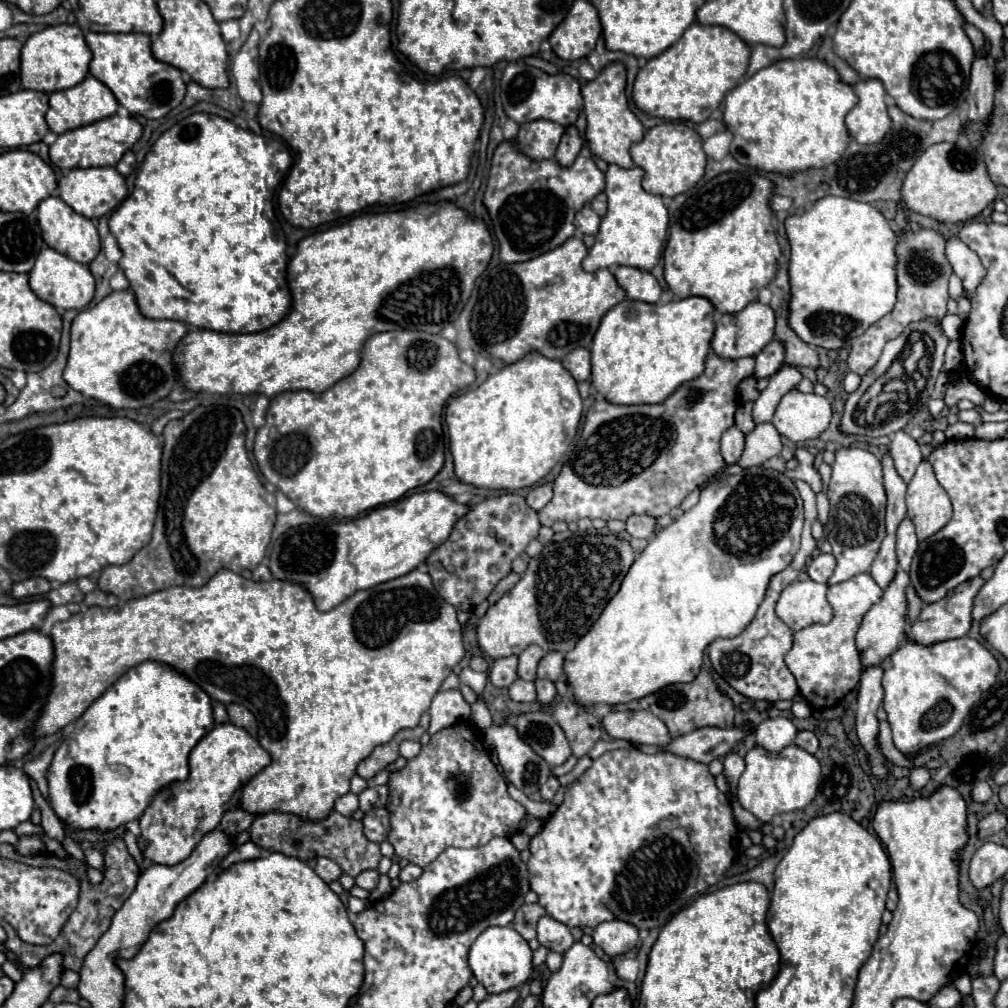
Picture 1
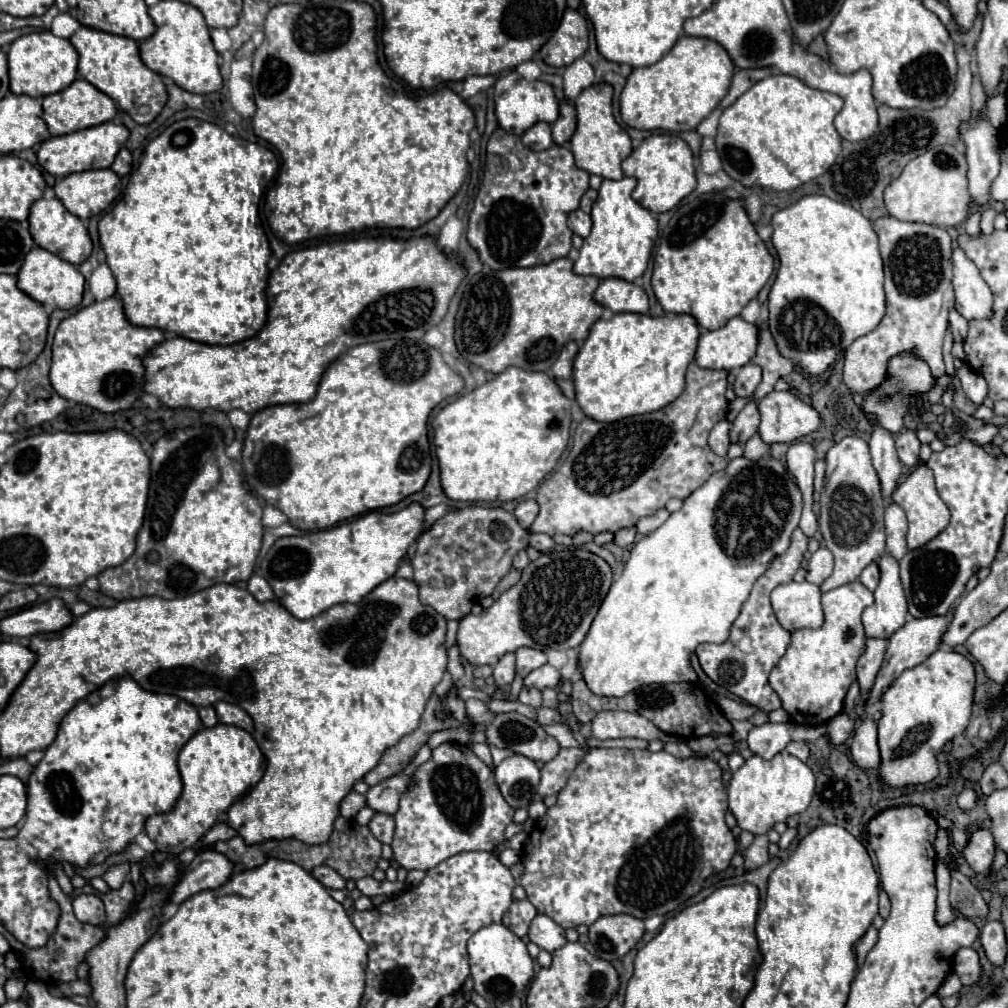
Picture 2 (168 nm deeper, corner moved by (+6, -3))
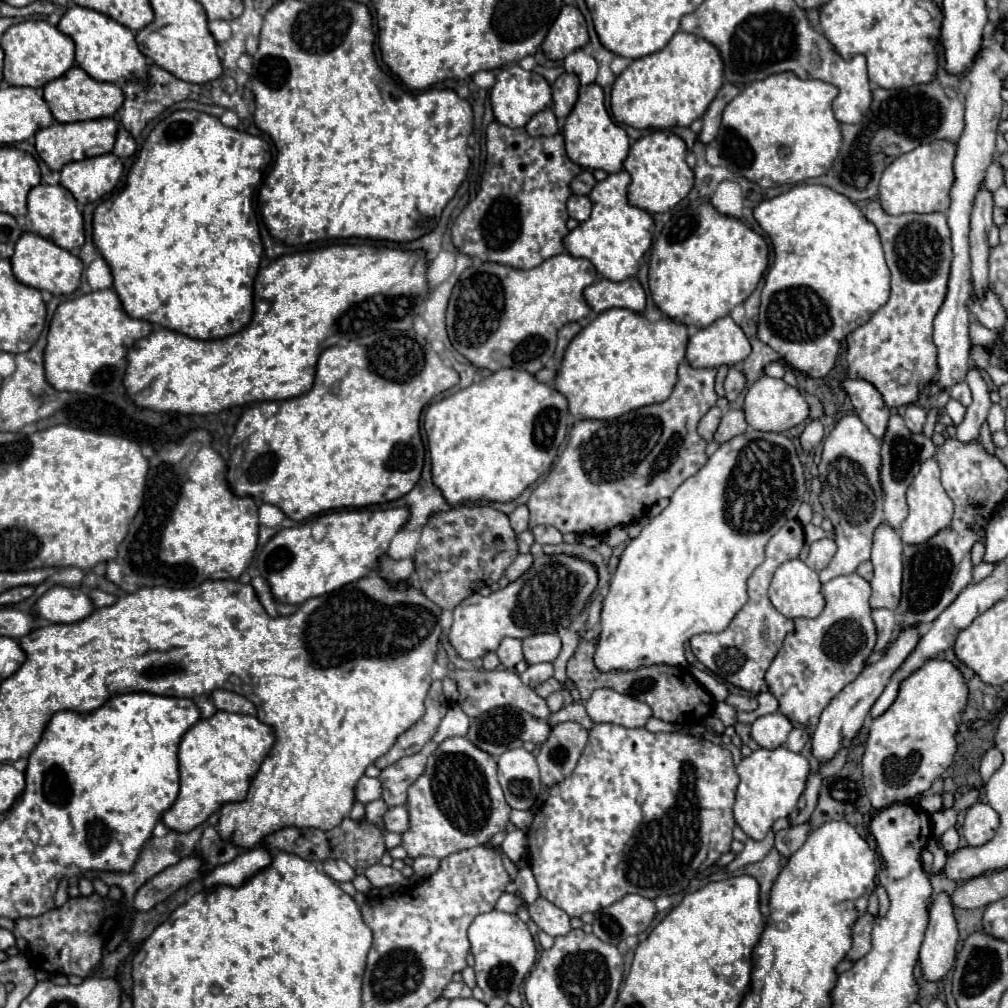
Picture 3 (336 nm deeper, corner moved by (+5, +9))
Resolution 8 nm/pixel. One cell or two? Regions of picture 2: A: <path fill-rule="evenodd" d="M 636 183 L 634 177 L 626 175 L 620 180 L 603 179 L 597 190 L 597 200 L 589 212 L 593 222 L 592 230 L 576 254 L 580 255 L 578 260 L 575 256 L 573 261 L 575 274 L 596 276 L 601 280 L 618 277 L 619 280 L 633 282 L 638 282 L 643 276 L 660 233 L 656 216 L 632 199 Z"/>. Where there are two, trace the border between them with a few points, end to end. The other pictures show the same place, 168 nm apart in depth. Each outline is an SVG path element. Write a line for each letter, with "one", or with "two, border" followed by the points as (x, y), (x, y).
A: one

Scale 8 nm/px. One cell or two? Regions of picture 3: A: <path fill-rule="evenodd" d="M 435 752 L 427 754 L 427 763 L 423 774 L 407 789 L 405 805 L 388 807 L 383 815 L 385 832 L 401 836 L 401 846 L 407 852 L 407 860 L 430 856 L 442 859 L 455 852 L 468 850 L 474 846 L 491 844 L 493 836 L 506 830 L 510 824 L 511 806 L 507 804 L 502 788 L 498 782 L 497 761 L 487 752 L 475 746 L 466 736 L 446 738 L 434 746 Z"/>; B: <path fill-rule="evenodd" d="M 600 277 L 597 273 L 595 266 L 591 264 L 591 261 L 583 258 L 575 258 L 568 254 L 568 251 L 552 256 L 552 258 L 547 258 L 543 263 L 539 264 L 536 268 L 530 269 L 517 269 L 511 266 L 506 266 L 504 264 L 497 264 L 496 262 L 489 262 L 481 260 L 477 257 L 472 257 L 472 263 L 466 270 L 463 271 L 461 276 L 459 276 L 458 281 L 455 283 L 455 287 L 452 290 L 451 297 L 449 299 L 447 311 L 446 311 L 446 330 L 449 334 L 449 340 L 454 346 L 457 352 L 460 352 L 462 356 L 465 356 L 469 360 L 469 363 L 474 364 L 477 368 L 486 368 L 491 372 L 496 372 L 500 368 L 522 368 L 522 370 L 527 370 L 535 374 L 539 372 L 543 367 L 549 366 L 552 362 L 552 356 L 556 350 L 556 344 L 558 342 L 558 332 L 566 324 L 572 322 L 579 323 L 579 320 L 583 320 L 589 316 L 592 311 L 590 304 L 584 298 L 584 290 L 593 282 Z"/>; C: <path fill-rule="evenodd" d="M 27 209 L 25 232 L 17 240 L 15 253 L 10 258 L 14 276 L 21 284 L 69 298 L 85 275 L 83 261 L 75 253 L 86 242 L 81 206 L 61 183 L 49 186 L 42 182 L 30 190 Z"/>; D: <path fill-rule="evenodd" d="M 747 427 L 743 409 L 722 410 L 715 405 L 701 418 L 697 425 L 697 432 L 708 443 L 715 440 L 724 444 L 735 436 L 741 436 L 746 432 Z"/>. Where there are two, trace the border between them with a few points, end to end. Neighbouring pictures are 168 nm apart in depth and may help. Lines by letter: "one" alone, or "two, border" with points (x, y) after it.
A: two, border (405, 805), (407, 826), (399, 834)
B: one
C: two, border (25, 231), (38, 233), (61, 247), (74, 252)
D: two, border (724, 410), (713, 436), (714, 439)

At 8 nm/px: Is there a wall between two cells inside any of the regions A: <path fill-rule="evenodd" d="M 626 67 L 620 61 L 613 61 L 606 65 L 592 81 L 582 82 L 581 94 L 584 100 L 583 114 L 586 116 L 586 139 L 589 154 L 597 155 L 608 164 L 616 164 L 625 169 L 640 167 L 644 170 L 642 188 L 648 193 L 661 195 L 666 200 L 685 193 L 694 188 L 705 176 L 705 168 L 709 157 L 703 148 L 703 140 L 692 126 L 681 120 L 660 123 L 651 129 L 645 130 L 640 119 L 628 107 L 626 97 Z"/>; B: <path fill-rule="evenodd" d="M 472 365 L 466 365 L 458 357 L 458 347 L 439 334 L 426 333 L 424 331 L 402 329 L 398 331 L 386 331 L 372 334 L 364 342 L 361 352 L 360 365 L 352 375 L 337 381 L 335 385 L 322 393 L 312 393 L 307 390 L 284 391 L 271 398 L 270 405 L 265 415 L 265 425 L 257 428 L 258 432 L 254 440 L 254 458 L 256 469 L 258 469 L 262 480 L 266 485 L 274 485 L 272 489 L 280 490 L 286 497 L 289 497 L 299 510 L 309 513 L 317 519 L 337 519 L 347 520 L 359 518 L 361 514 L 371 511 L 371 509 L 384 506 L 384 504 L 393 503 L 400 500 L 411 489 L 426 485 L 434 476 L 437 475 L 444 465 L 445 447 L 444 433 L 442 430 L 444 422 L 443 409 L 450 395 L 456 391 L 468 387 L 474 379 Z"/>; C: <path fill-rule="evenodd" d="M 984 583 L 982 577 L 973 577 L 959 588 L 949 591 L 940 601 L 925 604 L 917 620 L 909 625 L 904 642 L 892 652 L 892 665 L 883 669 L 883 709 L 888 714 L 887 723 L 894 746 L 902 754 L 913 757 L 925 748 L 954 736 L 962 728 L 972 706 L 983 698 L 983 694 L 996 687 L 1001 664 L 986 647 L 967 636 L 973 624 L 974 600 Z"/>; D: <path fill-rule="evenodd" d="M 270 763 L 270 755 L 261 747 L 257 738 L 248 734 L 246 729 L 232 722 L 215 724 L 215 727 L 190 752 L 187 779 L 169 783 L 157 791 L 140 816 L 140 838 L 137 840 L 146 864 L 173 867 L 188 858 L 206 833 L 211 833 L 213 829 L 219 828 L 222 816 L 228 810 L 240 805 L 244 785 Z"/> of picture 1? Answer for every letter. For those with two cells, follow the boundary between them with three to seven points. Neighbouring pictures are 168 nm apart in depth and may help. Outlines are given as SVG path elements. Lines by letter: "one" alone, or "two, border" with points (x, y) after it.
A: two, border (645, 130), (642, 137), (629, 149), (635, 165)
B: one
C: two, border (966, 636), (947, 638), (930, 644), (923, 644), (912, 638), (905, 638)
D: one

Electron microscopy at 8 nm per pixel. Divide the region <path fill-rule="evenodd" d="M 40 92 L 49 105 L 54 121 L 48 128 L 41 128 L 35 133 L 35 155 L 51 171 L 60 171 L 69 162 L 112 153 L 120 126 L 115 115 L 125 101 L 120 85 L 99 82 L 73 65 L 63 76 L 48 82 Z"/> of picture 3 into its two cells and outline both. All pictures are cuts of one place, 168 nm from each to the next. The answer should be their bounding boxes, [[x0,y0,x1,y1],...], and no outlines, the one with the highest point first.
[[41,65,125,123],[35,116,119,171]]

